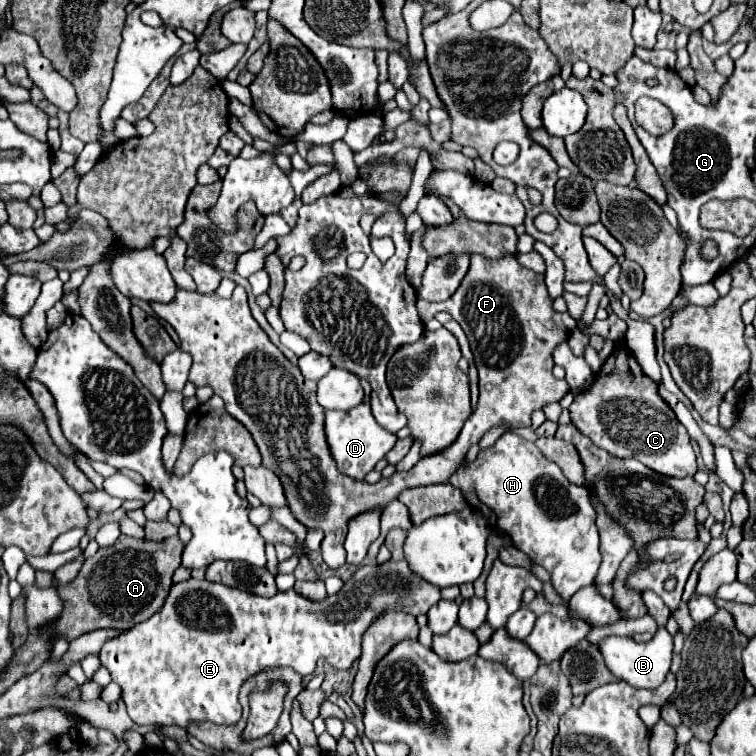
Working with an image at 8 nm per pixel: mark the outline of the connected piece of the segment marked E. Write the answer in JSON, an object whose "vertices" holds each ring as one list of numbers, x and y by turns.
{"vertices":[[388,560,382,566,366,564,344,582,344,588,338,594,326,596,320,602,304,598,294,588,278,592,272,598,262,598,224,584,190,578,170,588,164,608,152,618,144,620,144,624,136,624,118,638,108,640,100,650,100,660,112,674,112,682,122,688,122,700,128,712,138,714,146,710,146,716,130,716,138,726,186,726,192,720,208,720,226,726,236,724,242,716,242,706,238,702,240,684,262,668,290,666,298,674,308,676,314,672,321,656,337,670,348,670,360,656,360,638,364,630,380,612,404,610,418,616,426,614,438,600,440,588,414,576,406,560]]}

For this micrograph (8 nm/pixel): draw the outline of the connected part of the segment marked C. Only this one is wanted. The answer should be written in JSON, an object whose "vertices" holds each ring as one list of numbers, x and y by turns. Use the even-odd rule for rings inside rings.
{"vertices":[[622,338,614,342,612,354,602,364,590,388,578,394,568,410,574,426,606,452,618,458,636,458,664,476,686,478,696,474,696,454,686,428,678,422,668,402,658,394,658,382,642,372],[626,414,634,414,634,420,624,418]]}

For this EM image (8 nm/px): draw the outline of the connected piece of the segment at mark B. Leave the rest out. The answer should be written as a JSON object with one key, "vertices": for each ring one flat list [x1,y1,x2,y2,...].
{"vertices":[[650,590,643,592,642,598,648,607,648,613,659,625,654,638,650,642,640,644,640,642,634,642,628,636,608,636,608,638,600,640,596,646,598,646,600,654,604,656,606,668,618,680,622,680,622,682,626,682,634,688,658,688,664,682,666,672,670,670,670,660,672,660,672,636,666,630,666,623,671,616,671,612,662,599]]}

